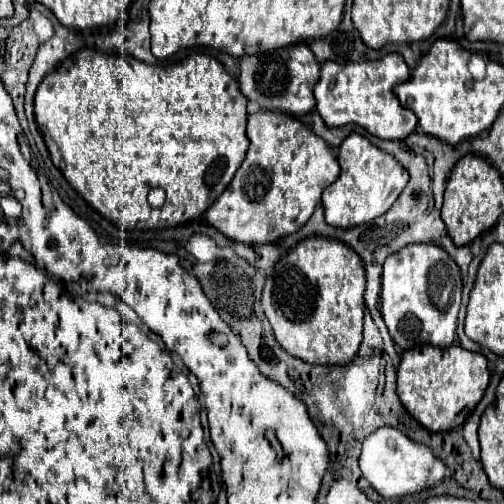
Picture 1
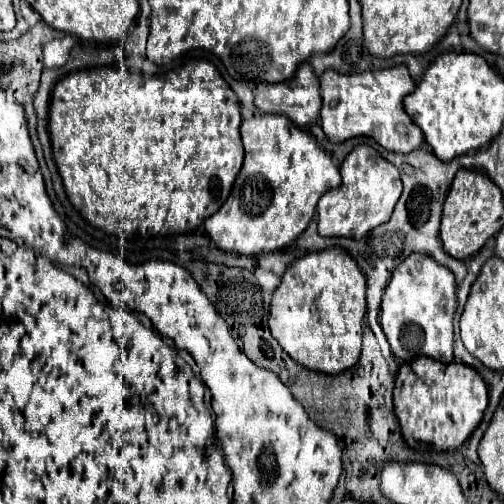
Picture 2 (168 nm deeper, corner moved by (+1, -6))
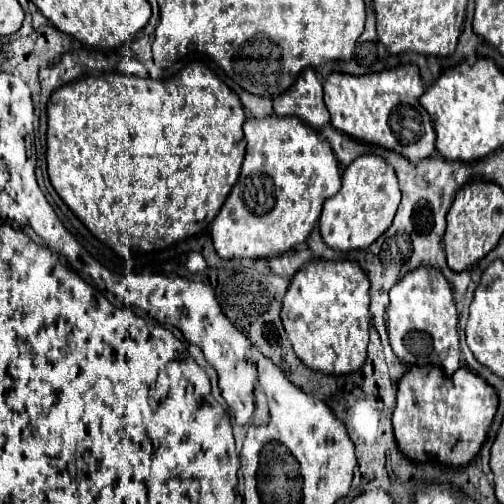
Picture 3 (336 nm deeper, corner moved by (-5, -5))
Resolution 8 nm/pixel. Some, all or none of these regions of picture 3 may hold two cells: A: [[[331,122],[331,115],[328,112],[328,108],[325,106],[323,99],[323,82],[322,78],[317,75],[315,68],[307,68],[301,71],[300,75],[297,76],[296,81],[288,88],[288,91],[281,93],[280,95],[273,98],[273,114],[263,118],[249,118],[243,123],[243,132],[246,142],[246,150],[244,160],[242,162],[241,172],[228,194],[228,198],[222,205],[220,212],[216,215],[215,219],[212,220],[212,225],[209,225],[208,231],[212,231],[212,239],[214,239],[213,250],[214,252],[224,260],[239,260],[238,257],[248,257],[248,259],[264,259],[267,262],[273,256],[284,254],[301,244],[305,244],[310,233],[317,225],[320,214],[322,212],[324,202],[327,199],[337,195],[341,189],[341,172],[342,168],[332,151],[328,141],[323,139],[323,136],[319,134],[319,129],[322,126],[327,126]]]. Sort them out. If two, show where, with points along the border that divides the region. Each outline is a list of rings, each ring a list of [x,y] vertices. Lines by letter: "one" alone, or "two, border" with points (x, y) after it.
A: two, border (273, 114), (282, 116), (295, 115), (318, 130)

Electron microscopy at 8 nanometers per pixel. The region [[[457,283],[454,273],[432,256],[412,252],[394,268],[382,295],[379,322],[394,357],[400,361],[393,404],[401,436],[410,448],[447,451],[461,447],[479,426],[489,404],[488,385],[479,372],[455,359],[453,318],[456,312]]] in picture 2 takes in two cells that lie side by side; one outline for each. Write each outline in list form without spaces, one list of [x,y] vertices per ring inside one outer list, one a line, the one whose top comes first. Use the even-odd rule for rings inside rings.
[[[412,252],[394,268],[382,295],[379,322],[392,354],[400,363],[428,356],[444,364],[455,361],[454,325],[457,283],[454,273],[432,256]]]
[[[428,356],[403,362],[399,367],[393,404],[407,446],[417,451],[461,447],[479,426],[489,404],[488,385],[479,372],[457,360],[444,364]]]

